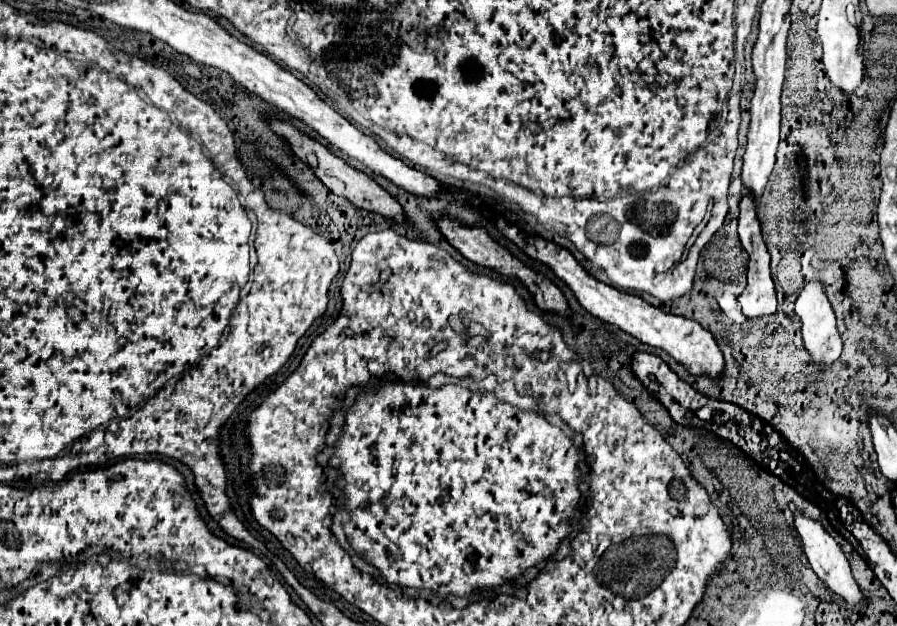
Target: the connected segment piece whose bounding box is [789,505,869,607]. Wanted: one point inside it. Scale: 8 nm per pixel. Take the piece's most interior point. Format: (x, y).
(827, 560)

